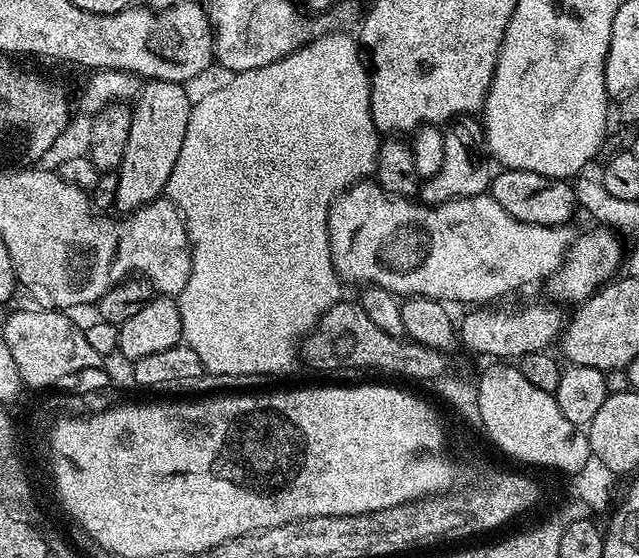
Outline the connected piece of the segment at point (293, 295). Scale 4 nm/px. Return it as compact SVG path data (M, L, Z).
M338 32L322 34L319 38L315 38L299 50L294 50L289 56L285 56L273 64L265 64L265 68L253 68L240 74L232 73L228 77L231 79L224 86L219 86L216 90L209 91L204 98L196 97L194 99L191 107L191 115L189 116L189 128L185 128L185 140L181 144L181 153L177 156L177 164L173 164L173 172L169 172L165 196L176 206L179 210L179 215L183 217L183 223L187 229L187 243L191 245L191 271L189 272L189 280L185 284L183 291L177 295L179 311L181 312L181 324L183 325L183 342L189 348L193 348L193 352L197 352L197 356L201 356L201 364L208 375L220 374L223 378L251 378L254 374L279 374L282 370L289 369L294 364L295 357L298 354L300 357L301 343L310 334L312 328L319 323L319 318L325 316L327 309L330 306L337 305L344 297L343 289L345 289L345 286L339 277L339 273L335 270L335 265L331 262L331 253L329 252L329 228L327 227L329 212L331 211L332 202L344 190L355 185L356 182L370 179L374 175L375 165L377 164L377 152L379 151L381 141L381 136L375 129L371 116L371 80L369 70L365 65L364 59L361 57L360 43L352 35L351 38L347 34L338 34Z

